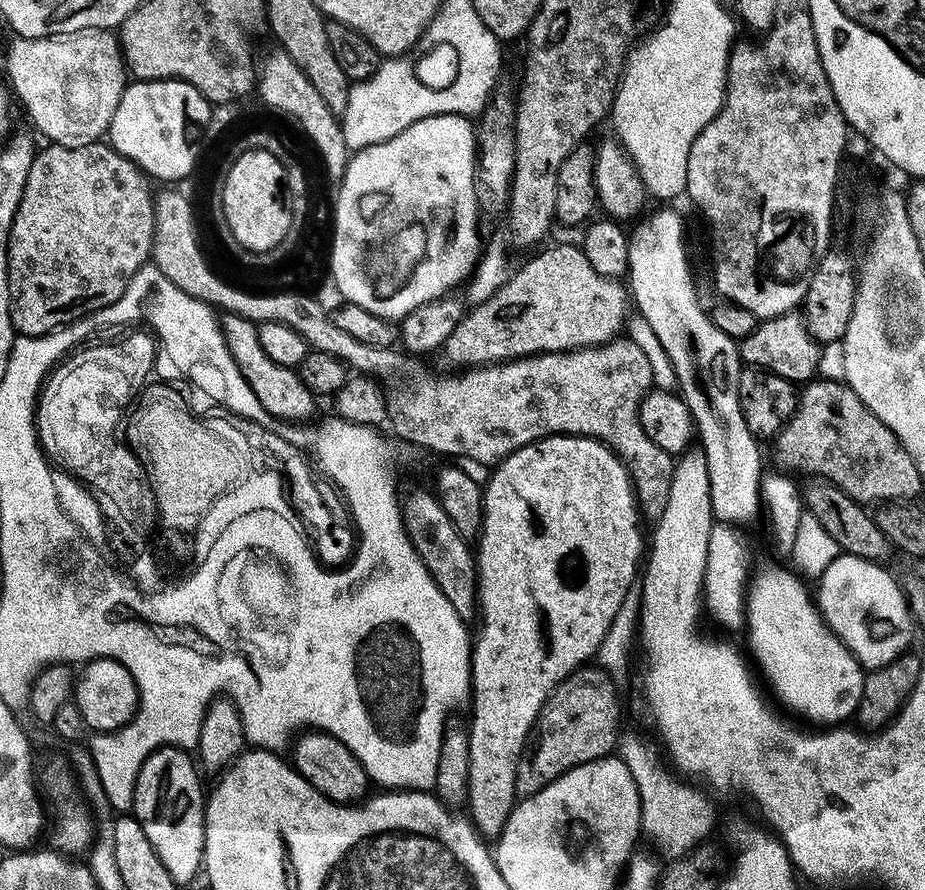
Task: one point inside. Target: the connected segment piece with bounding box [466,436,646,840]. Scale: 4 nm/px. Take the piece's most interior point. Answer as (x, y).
(558, 550)

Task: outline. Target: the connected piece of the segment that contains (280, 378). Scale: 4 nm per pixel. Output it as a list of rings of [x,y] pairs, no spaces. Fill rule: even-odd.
[[[224,314],[219,317],[219,321],[220,331],[223,332],[226,346],[230,350],[230,358],[234,358],[234,366],[238,366],[242,378],[246,378],[250,390],[254,390],[254,396],[258,398],[258,402],[262,402],[268,414],[285,422],[306,419],[315,410],[318,400],[300,381],[299,371],[278,366],[278,362],[274,362],[274,358],[270,358],[270,354],[262,350],[260,329],[253,320]]]

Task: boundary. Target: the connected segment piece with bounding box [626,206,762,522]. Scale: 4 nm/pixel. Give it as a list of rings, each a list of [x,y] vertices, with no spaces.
[[[660,206],[657,212],[650,212],[639,221],[641,224],[636,229],[631,229],[628,237],[630,262],[626,280],[630,285],[630,296],[634,301],[635,311],[642,318],[646,318],[646,322],[650,322],[654,334],[658,334],[658,342],[662,342],[662,350],[670,354],[679,395],[692,413],[694,432],[709,466],[713,513],[724,522],[752,520],[756,511],[761,511],[762,508],[761,445],[757,437],[750,434],[738,402],[738,378],[742,371],[740,350],[737,341],[722,334],[722,330],[714,326],[711,315],[696,297],[696,284],[692,281],[691,270],[688,269],[688,248],[684,245],[683,218],[672,206]]]

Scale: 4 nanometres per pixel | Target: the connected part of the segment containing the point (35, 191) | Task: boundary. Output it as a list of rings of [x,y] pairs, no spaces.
[[[52,142],[49,148],[41,147],[30,166],[30,174],[26,178],[26,190],[22,190],[22,202],[18,202],[18,210],[14,214],[14,222],[10,228],[8,239],[8,281],[10,282],[10,318],[12,326],[20,336],[44,336],[55,332],[69,324],[83,320],[91,312],[102,310],[118,298],[126,290],[130,278],[138,274],[138,270],[149,263],[152,255],[152,239],[156,225],[156,201],[153,189],[148,189],[149,177],[136,167],[133,160],[117,152],[108,142],[89,142],[86,144],[61,144]]]

